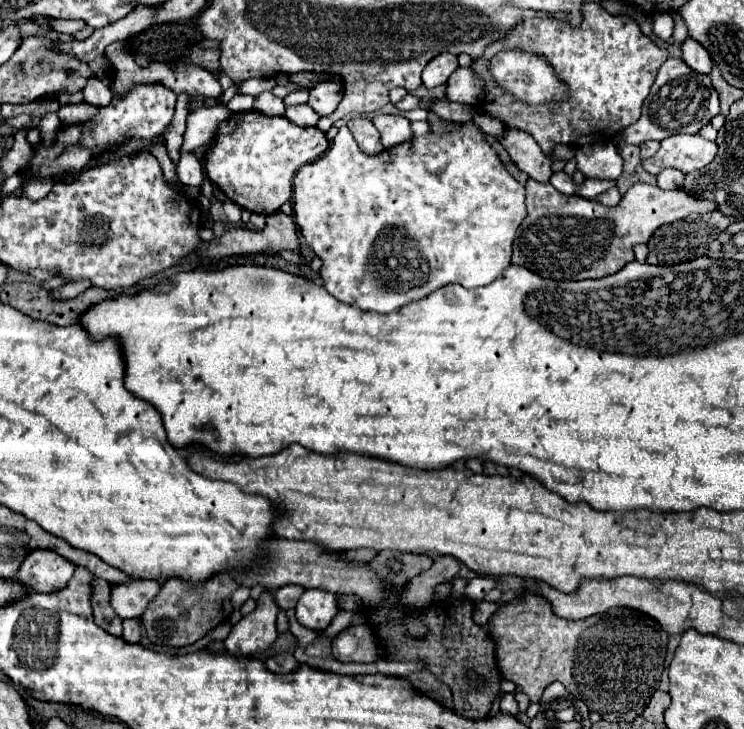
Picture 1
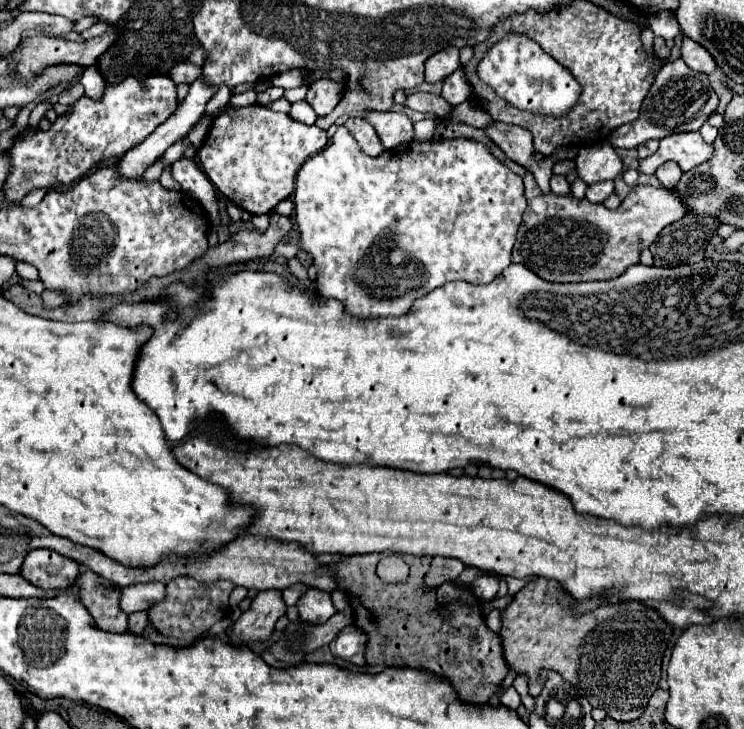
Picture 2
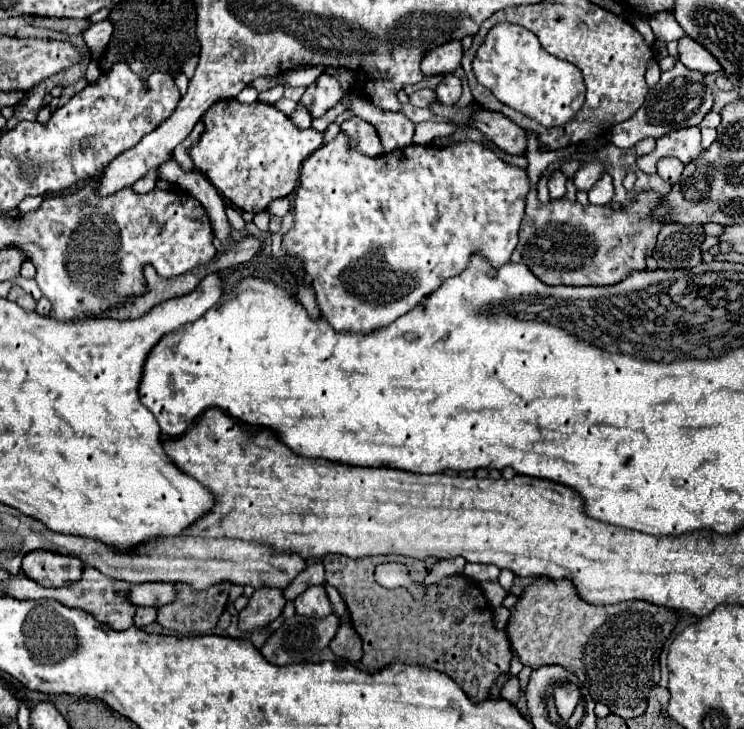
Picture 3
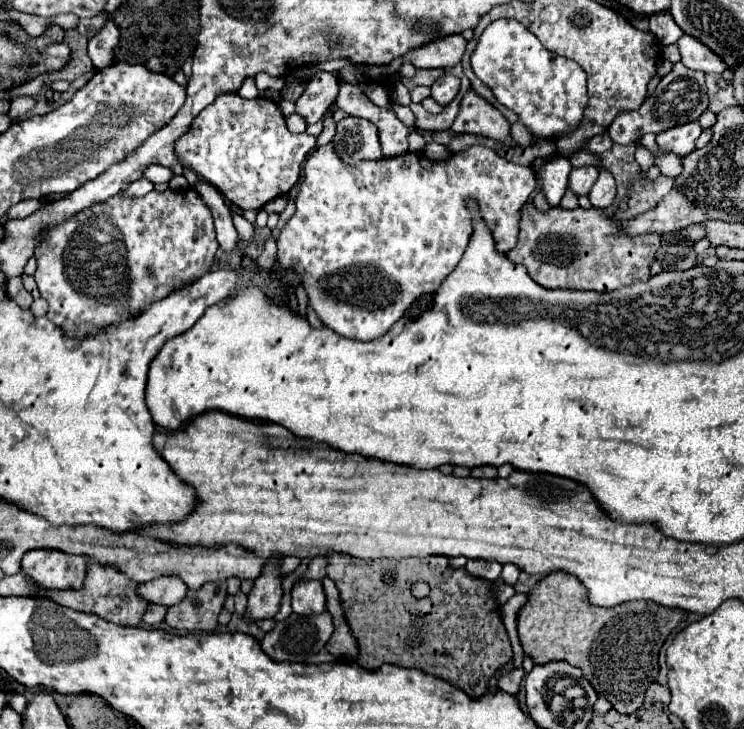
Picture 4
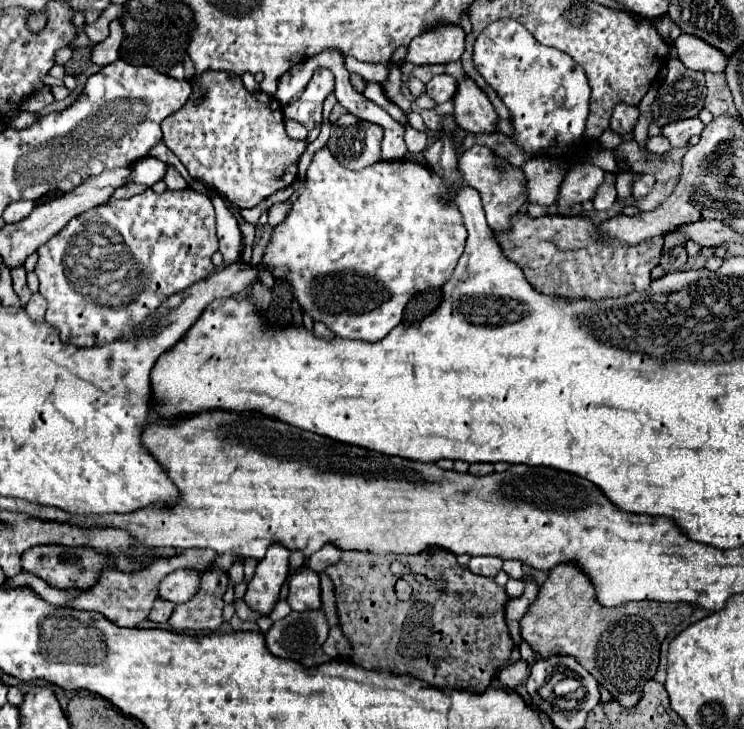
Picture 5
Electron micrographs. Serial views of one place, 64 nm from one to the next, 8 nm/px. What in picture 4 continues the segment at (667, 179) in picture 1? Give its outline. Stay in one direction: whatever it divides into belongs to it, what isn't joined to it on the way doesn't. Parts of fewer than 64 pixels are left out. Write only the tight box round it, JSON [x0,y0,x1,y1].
[656,152,682,178]

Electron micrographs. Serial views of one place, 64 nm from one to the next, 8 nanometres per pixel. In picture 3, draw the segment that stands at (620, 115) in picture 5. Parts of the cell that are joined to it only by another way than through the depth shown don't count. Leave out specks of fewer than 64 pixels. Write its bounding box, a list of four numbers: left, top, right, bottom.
[610,62,714,148]

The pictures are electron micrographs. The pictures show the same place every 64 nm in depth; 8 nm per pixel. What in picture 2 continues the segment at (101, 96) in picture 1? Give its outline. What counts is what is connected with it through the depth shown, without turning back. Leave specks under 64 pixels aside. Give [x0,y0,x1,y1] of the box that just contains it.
[80,64,104,98]

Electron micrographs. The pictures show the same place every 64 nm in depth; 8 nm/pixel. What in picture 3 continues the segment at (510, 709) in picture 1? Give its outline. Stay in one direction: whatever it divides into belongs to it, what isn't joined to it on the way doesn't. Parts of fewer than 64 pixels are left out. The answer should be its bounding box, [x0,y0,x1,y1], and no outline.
[500,676,520,704]

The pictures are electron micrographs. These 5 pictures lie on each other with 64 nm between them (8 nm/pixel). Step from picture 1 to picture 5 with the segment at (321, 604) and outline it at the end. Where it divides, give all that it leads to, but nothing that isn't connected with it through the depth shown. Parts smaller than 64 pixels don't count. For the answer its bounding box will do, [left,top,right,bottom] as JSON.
[288,566,320,612]

